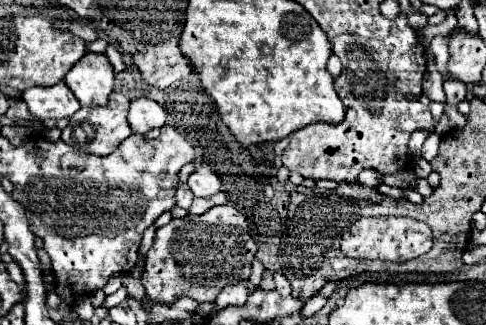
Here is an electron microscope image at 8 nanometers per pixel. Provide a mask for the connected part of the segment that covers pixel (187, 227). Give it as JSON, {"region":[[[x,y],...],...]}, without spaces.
{"region":[[[214,206],[202,216],[184,216],[170,220],[156,230],[152,248],[146,254],[142,284],[146,294],[160,304],[190,296],[196,302],[214,302],[228,284],[248,280],[256,254],[256,242],[250,236],[244,214],[234,206]]]}

